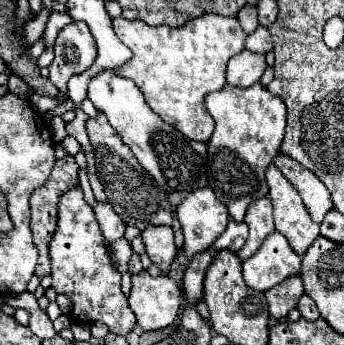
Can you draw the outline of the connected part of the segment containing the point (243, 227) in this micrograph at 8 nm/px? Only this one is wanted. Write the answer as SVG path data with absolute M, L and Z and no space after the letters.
M230 219L226 231L214 241L212 247L214 247L216 251L230 249L232 253L238 253L238 251L242 249L242 245L244 245L246 237L248 237L248 225L246 225L246 223L236 223L236 221Z

